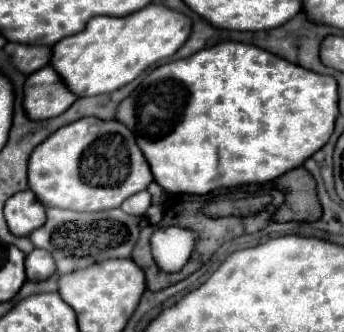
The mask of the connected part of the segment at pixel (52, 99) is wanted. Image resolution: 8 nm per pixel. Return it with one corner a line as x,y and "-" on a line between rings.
51,66
33,72
25,80
25,112
33,120
47,120
63,114
77,96
67,88

